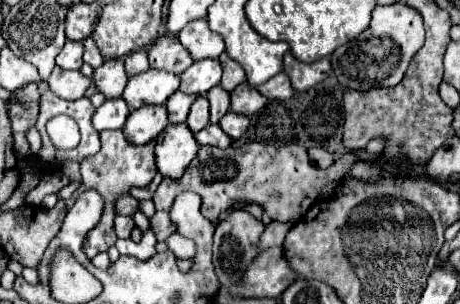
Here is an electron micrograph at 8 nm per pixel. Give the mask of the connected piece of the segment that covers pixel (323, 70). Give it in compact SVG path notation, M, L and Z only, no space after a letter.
M285 53L283 59L283 71L291 79L291 85L295 91L307 91L327 79L331 71L331 61L329 59L319 59L315 63L301 63L297 61L291 53Z

